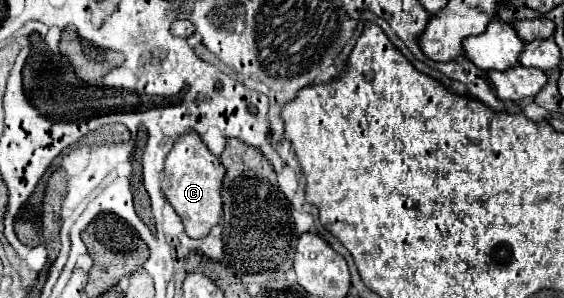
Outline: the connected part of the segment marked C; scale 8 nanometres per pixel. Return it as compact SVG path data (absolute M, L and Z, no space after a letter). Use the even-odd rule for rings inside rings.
M196 132L180 136L166 158L162 192L182 218L186 234L190 238L206 238L208 232L222 222L222 178L224 166L216 156L210 154L206 144Z

